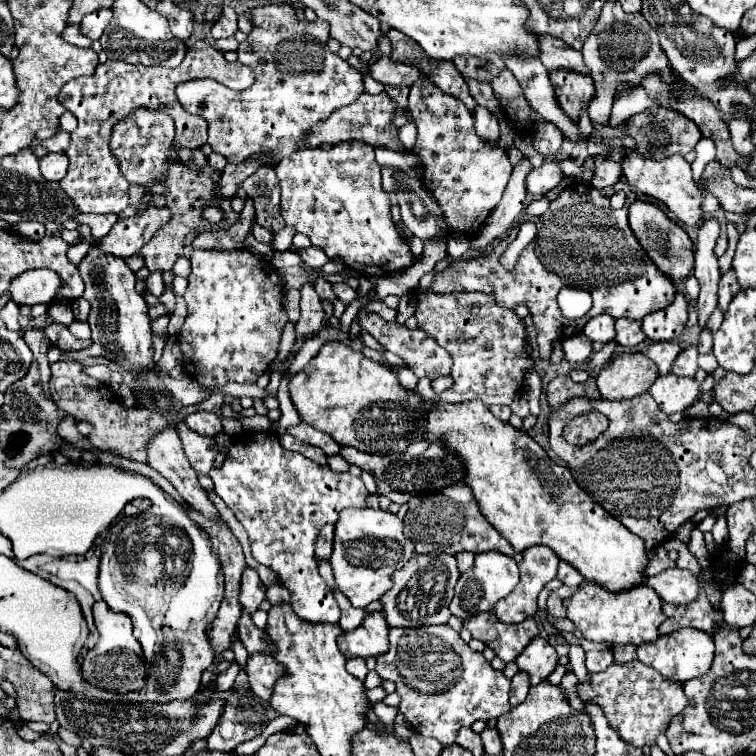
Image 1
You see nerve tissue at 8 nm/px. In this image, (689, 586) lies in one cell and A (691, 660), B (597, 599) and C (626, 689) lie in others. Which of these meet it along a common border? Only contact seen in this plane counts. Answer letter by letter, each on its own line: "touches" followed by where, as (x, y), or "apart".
A: apart
B: touches (654, 592)
C: apart

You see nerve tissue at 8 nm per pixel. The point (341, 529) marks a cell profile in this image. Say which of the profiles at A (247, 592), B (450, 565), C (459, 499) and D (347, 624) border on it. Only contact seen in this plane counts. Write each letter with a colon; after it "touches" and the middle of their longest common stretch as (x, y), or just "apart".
A: apart
B: touches (392, 575)
C: touches (408, 537)
D: touches (349, 601)

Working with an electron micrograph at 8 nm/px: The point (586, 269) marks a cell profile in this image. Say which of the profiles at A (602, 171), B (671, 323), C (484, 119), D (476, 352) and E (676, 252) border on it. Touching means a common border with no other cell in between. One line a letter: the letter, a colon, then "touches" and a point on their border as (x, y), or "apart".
A: touches (605, 186)
B: touches (663, 308)
C: apart
D: touches (487, 293)
E: touches (644, 248)

